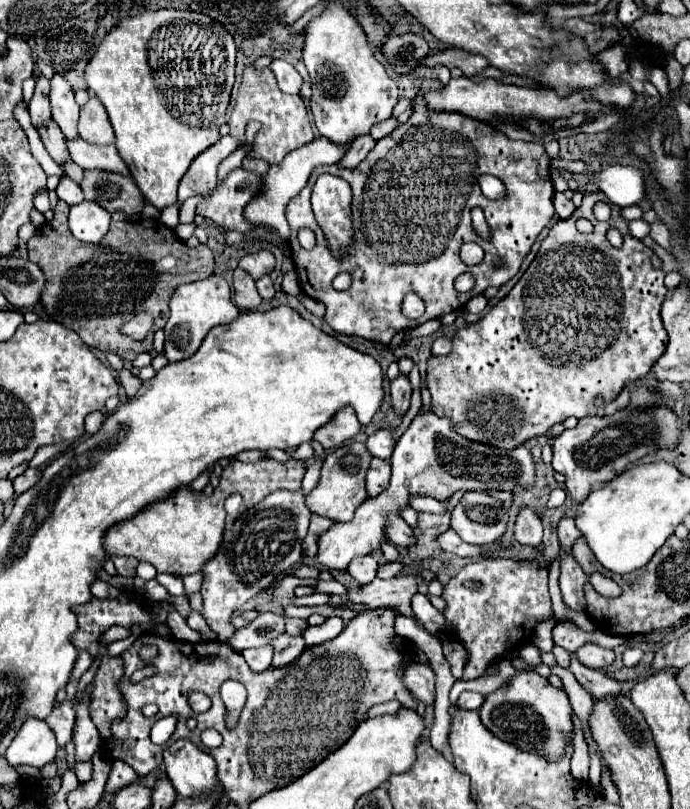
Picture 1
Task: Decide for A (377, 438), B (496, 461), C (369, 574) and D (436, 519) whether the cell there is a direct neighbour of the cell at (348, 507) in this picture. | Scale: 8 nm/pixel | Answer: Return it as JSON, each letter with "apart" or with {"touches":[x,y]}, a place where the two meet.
{"A":{"touches":[368,450]},"B":{"touches":[353,514]},"C":"apart","D":"apart"}

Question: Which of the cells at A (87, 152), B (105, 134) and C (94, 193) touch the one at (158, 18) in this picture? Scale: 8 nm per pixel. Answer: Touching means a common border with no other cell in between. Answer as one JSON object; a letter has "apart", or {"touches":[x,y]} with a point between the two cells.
{"A":{"touches":[122,159]},"B":{"touches":[107,115]},"C":{"touches":[137,186]}}

